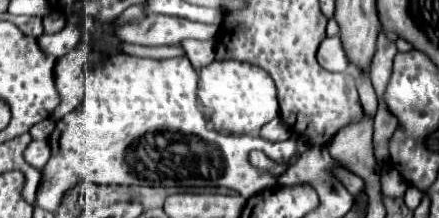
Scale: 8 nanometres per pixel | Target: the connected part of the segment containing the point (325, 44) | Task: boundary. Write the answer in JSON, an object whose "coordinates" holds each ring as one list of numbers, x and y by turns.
{"coordinates":[[339,36,325,38,319,46,319,64,329,72,345,72,351,70,351,64,347,62,347,56,343,52]]}

